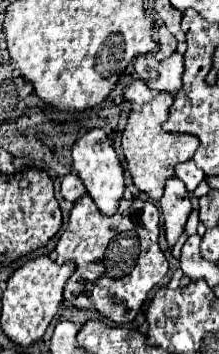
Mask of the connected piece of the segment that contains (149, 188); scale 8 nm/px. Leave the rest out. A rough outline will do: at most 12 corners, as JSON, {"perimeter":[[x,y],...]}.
{"perimeter":[[173,97],[131,111],[121,141],[133,185],[153,201],[199,139],[163,131]]}

